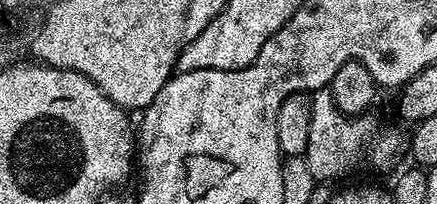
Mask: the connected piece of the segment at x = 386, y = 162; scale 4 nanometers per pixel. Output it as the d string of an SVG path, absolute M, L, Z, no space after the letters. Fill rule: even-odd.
M322 88L319 90L312 91L311 97L313 99L313 103L311 104L311 128L309 129L309 135L307 139L307 148L305 149L303 155L303 163L305 162L305 166L309 169L309 174L313 177L313 180L316 180L318 183L332 183L334 181L333 178L341 178L344 174L349 174L352 170L357 170L360 166L370 166L373 170L389 170L393 165L397 162L397 157L400 156L401 150L403 154L403 147L406 145L407 138L406 135L401 135L399 131L393 130L390 134L381 134L381 130L377 127L377 122L372 118L373 114L366 112L364 114L359 114L356 116L350 116L344 114L343 112L339 112L339 108L335 104L335 100L333 99L333 93L330 92L327 88Z

